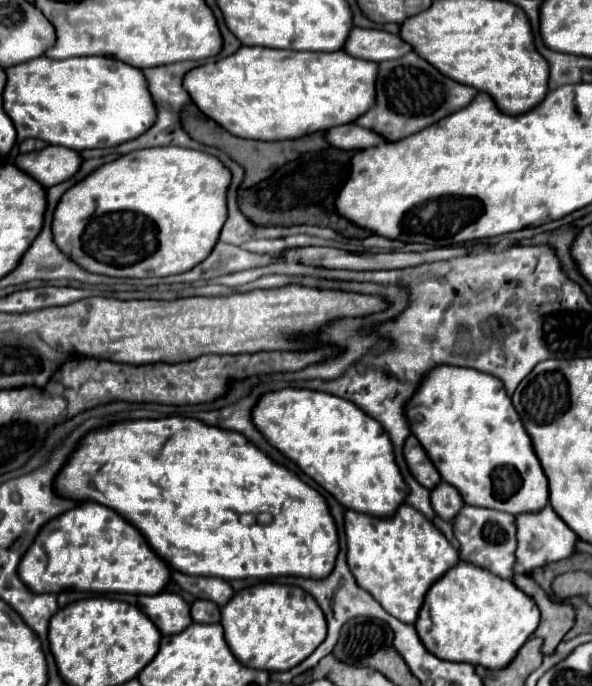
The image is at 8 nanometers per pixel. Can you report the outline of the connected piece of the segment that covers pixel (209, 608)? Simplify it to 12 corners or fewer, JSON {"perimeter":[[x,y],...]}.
{"perimeter":[[212,600],[192,604],[192,620],[220,622],[218,604]]}

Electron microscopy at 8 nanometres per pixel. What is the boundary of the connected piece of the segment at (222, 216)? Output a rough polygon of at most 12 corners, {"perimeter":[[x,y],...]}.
{"perimeter":[[134,150],[62,194],[60,252],[112,278],[182,274],[226,222],[230,170]]}

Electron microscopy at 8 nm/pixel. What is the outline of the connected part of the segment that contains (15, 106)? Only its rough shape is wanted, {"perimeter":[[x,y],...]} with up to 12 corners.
{"perimeter":[[118,58],[6,68],[18,140],[82,152],[156,120],[144,74]]}

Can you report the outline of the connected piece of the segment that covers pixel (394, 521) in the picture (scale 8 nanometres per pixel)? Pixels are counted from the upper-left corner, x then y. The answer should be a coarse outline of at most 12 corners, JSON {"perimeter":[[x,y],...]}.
{"perimeter":[[416,508],[344,510],[348,566],[414,624],[460,556]]}

